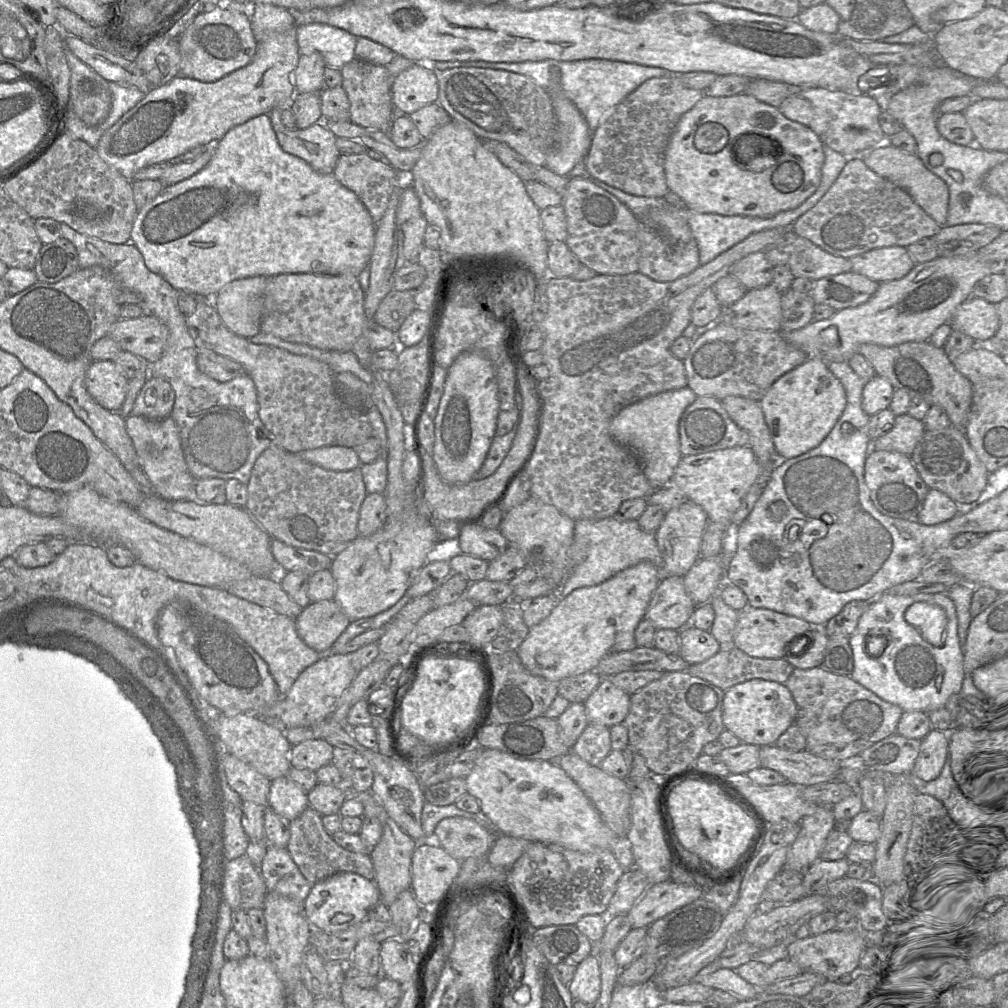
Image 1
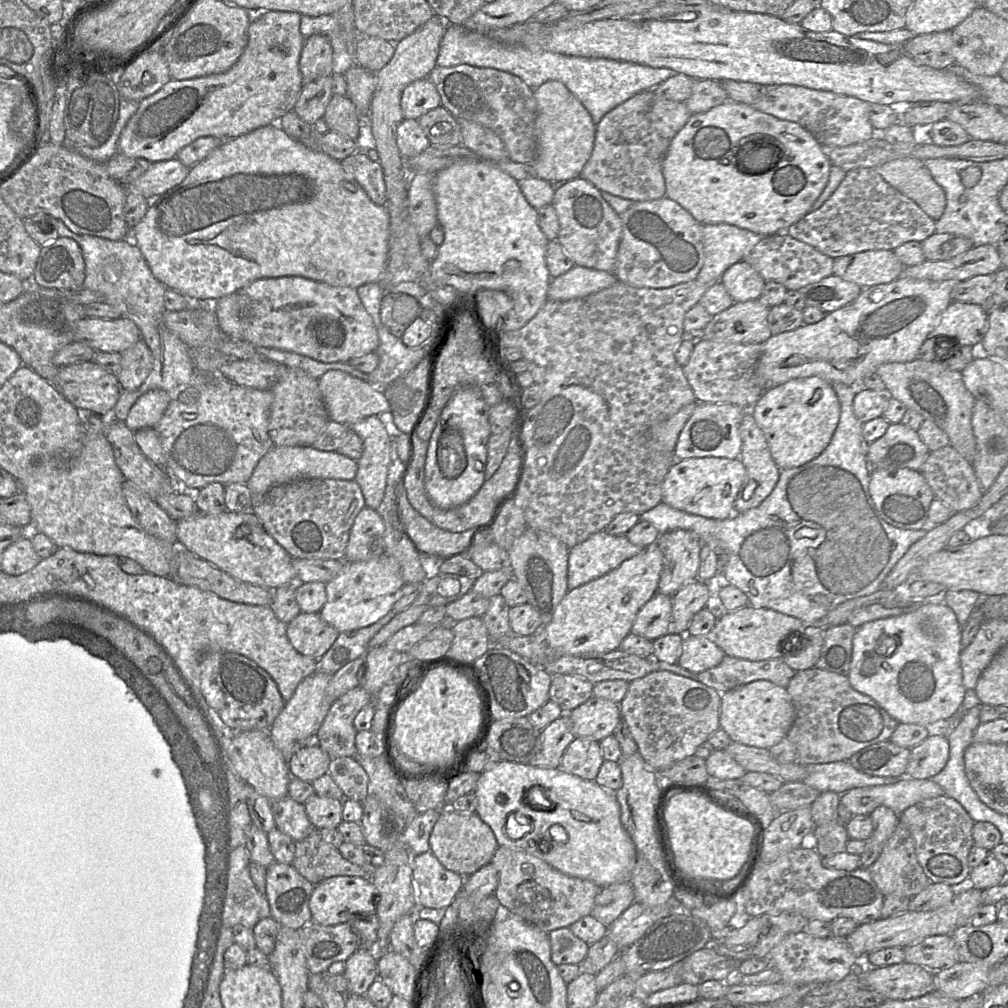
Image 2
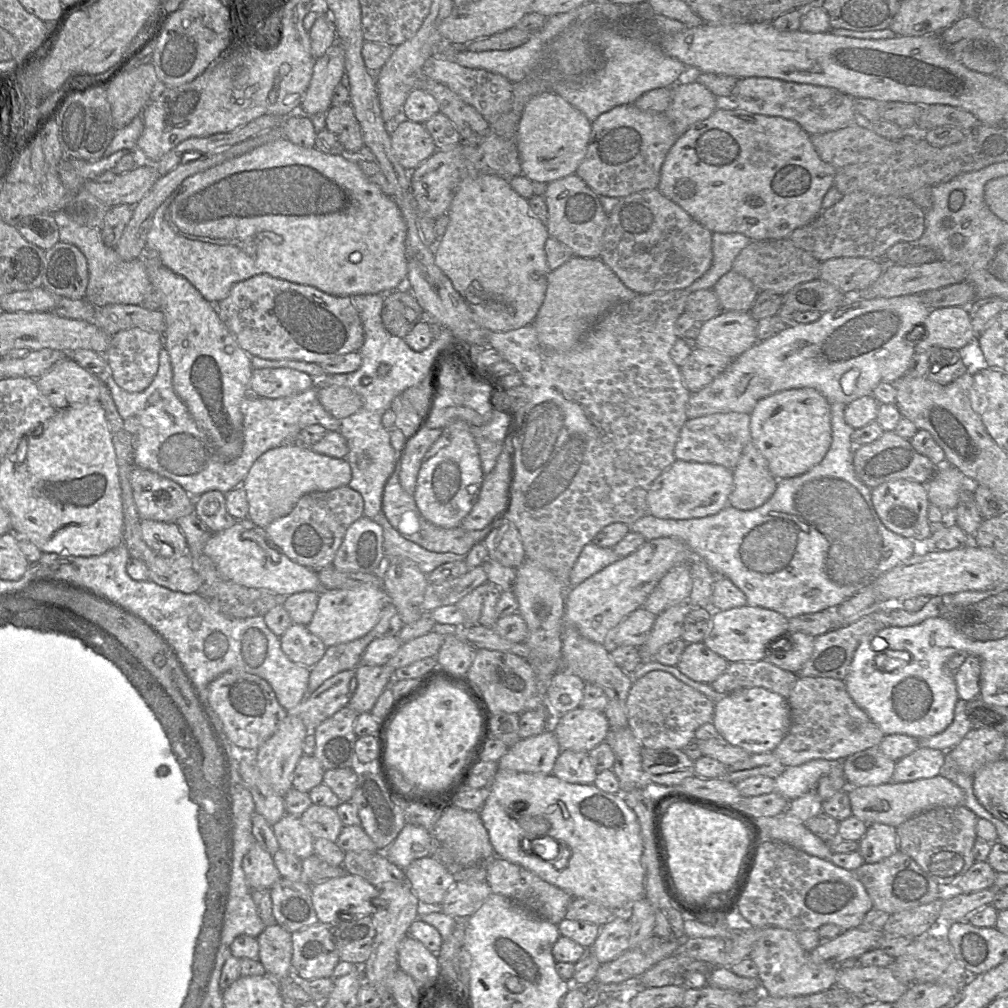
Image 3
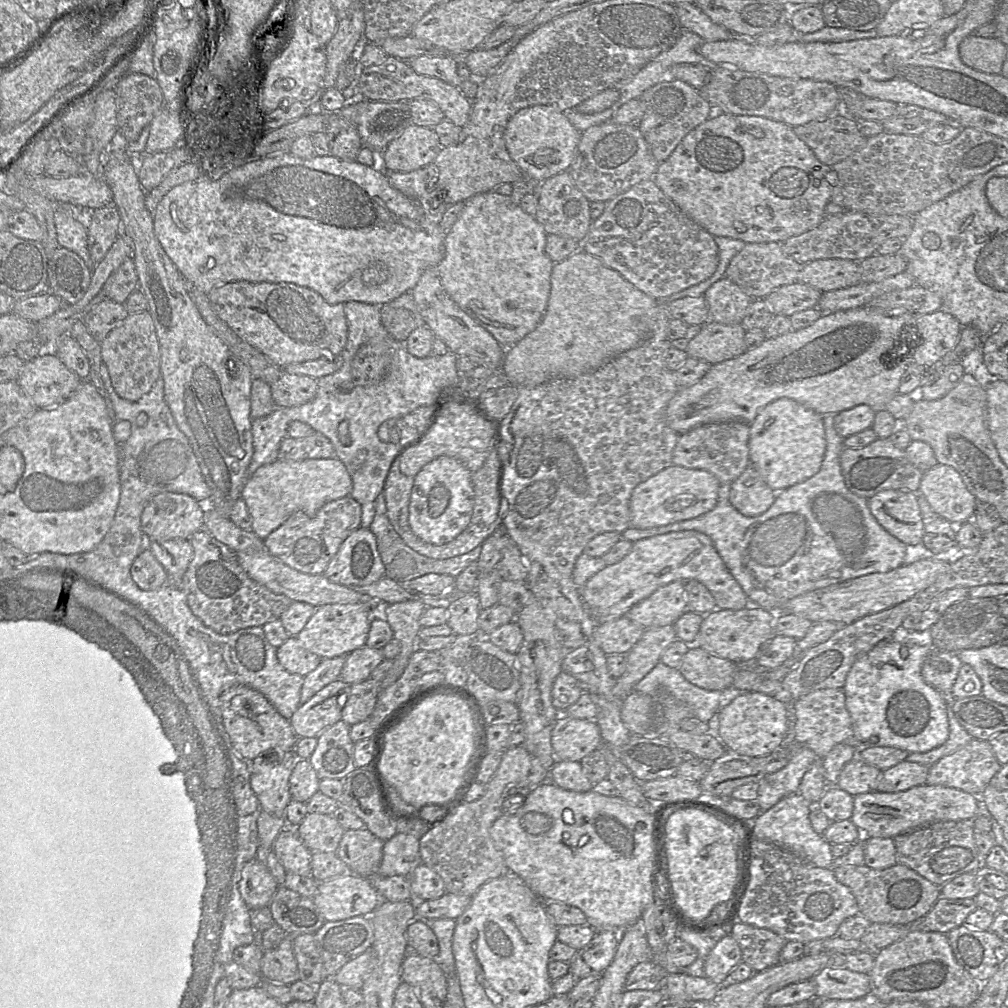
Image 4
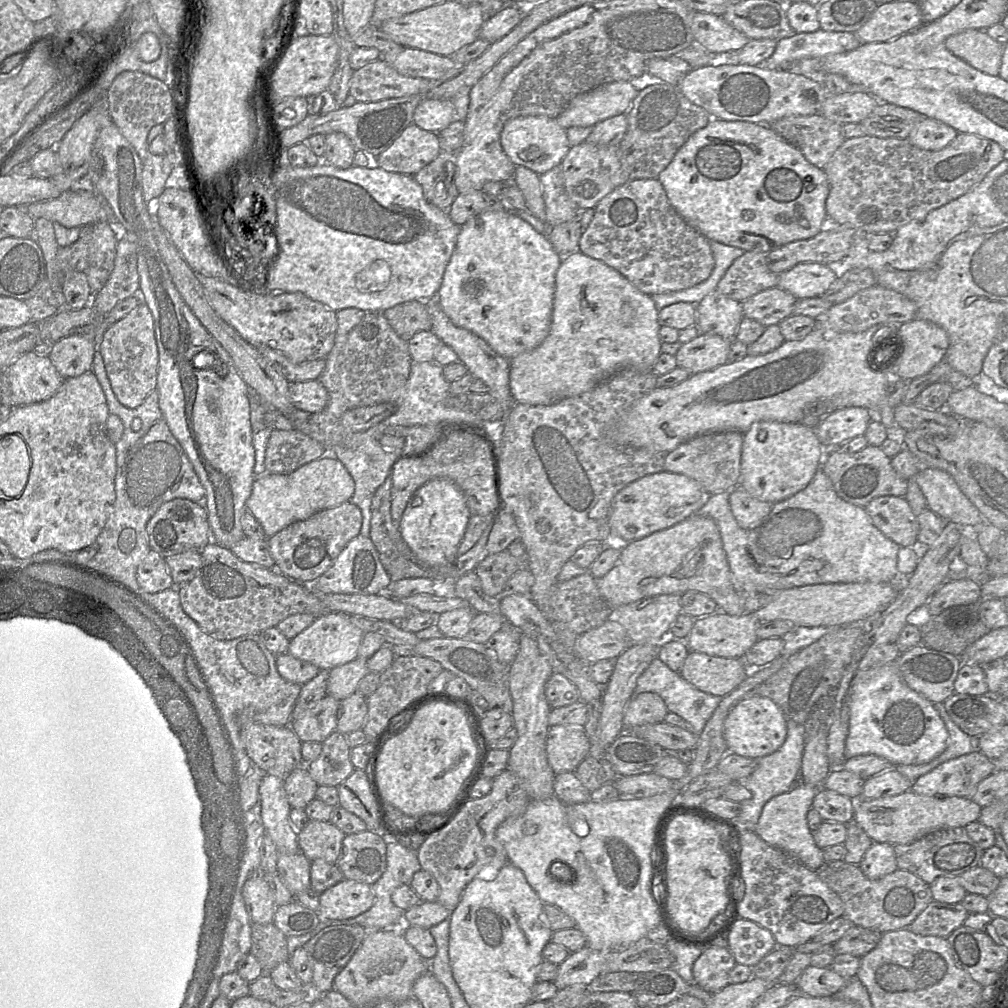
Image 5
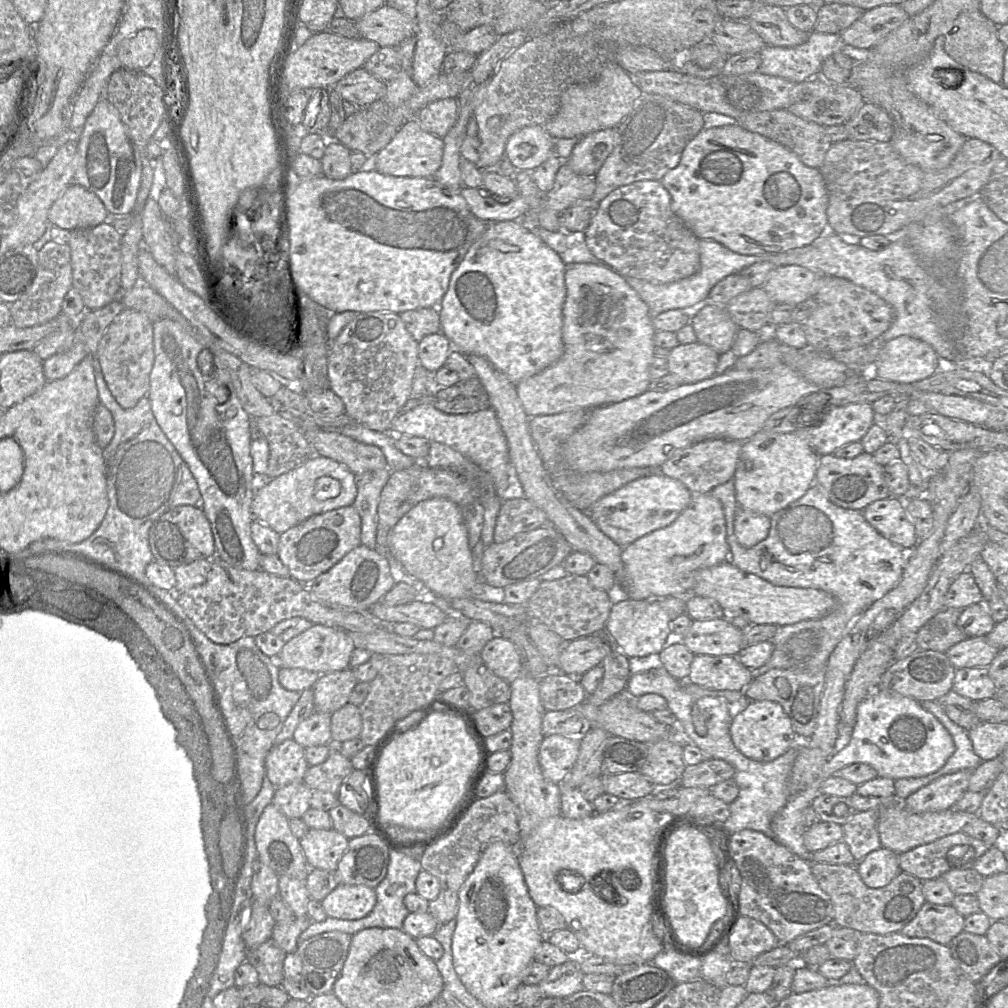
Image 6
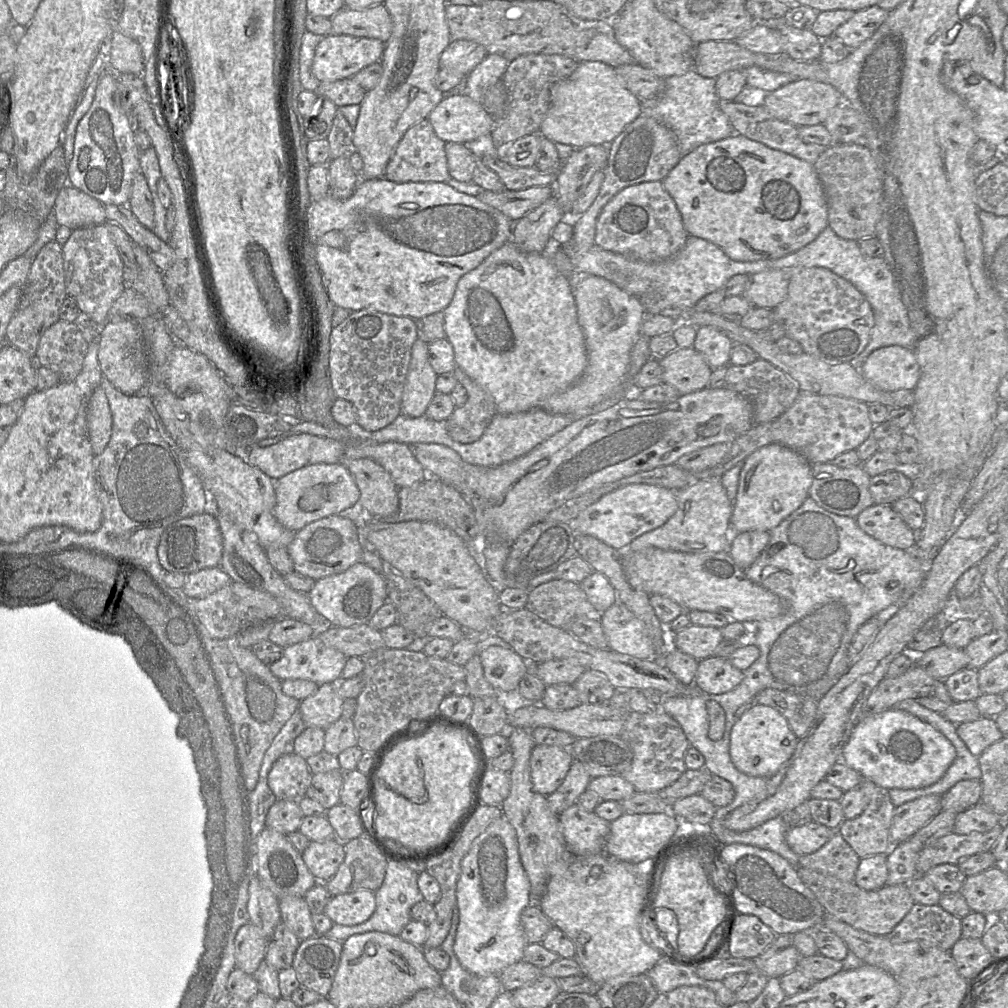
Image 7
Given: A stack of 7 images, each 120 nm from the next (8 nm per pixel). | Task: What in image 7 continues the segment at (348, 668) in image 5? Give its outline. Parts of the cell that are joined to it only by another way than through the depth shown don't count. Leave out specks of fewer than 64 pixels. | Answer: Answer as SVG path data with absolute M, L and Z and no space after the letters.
M337 683L319 685L317 691L303 699L299 711L307 726L326 729L342 716L344 699L339 694Z

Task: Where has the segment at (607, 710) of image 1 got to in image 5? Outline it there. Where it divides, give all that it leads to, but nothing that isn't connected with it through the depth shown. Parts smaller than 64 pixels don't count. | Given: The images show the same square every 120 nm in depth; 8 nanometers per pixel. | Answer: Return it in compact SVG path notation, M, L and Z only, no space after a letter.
M550 726L546 737L546 755L554 774L574 772L589 755L590 742L584 727Z

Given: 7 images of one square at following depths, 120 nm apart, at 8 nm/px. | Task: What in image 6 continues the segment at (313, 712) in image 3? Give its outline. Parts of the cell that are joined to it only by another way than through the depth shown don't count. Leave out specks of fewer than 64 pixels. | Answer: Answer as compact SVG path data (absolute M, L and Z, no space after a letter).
M312 713L296 727L293 739L304 748L330 744L331 714Z

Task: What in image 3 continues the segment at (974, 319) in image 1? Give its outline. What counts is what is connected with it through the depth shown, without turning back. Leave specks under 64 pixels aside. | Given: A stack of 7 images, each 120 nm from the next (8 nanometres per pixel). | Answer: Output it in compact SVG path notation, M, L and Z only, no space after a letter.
M967 307L932 309L924 323L917 326L908 339L916 341L915 353L932 351L934 348L959 351L972 340L978 341Z

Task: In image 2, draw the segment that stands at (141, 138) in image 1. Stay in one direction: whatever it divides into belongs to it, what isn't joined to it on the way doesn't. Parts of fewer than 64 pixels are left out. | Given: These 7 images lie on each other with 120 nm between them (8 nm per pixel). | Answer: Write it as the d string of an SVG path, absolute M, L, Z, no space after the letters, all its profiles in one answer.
M269 10L250 22L247 45L230 69L186 80L171 78L158 92L141 100L138 110L120 135L118 153L143 158L151 163L167 161L175 158L182 148L200 137L213 136L231 140L278 123L285 114L293 111L303 86L299 70L300 54L305 42L300 32L301 17L297 12Z

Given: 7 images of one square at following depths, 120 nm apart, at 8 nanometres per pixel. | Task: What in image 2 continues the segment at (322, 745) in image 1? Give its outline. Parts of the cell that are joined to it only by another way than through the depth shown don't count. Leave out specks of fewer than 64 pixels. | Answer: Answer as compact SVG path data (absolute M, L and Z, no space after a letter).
M320 745L302 747L288 761L291 777L313 782L328 773L331 762L329 754Z

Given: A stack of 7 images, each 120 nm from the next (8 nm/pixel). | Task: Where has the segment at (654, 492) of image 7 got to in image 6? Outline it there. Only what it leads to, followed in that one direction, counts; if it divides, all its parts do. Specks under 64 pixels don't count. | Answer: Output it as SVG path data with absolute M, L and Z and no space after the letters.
M656 471L602 497L586 513L603 534L624 548L635 540L674 522L689 505L692 495L693 493L679 480Z

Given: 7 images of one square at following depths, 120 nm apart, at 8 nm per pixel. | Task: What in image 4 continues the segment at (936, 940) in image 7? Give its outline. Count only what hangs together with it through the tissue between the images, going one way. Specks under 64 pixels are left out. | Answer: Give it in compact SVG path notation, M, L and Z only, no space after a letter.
M940 897L933 908L917 923L926 931L947 934L965 923L967 916L977 909L974 898L948 899Z

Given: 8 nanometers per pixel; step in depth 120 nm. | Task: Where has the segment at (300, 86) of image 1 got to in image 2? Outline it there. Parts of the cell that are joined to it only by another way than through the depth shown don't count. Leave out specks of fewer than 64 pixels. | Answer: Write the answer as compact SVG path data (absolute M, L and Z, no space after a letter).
M313 34L305 39L299 59L299 70L303 84L336 72L333 49L326 35Z

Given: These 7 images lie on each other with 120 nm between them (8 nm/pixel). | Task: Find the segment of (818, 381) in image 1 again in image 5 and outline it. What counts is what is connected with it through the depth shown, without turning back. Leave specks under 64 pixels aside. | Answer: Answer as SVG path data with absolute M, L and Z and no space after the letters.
M758 421L743 434L738 486L762 501L776 503L804 489L825 456L814 428L801 423Z

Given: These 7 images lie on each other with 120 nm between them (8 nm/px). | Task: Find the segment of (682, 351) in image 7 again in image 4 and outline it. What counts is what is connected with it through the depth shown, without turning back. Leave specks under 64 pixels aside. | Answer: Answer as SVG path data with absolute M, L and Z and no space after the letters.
M708 321L701 331L689 341L688 357L704 360L711 365L730 360L747 351L746 331L740 324L721 324Z

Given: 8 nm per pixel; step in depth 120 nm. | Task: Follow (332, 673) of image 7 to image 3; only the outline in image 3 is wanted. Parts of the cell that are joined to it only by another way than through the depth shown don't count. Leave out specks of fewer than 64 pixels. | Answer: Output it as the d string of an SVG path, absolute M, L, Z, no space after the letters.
M376 586L323 590L307 628L320 638L326 647L350 642L364 636L374 628L381 611L388 602L389 598L385 590Z

